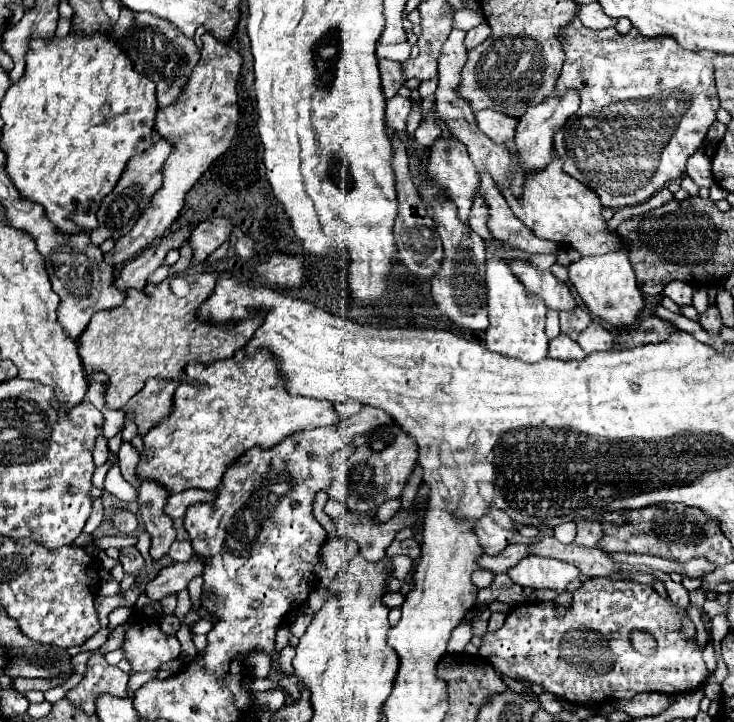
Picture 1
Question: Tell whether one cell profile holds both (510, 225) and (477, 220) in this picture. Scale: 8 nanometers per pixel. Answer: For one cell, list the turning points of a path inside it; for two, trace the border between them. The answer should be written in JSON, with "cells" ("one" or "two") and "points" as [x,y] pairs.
{"cells":"two","points":[[480,184],[483,190],[483,199],[486,199],[488,209],[487,227],[490,229],[494,242]]}

